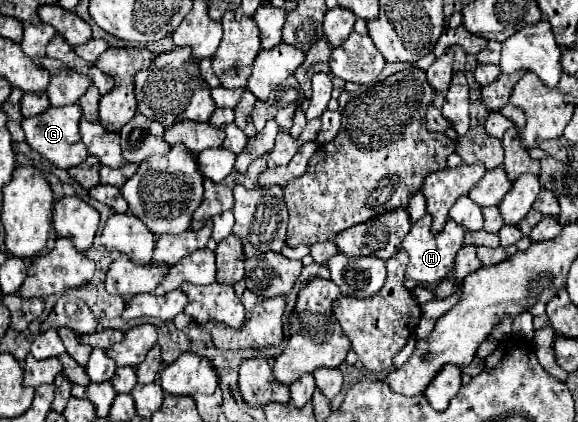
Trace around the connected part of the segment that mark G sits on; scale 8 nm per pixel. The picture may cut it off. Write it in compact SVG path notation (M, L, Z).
M78 104L58 106L58 108L50 106L40 116L32 116L32 118L24 118L22 120L22 128L26 132L26 142L36 152L40 152L44 158L48 158L54 166L58 166L58 168L78 166L88 156L88 150L80 142L80 134L78 134L78 122L80 122L80 118L82 118L82 112L80 112Z

